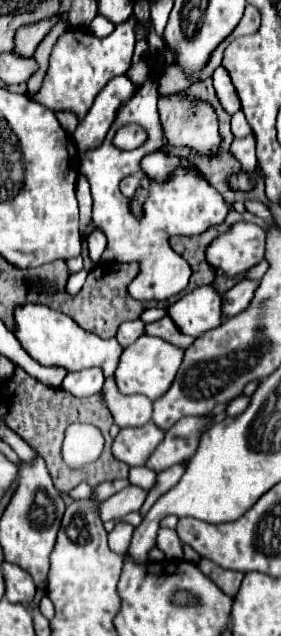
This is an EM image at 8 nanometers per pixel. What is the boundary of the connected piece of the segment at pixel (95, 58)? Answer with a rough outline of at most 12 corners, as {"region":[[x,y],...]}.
{"region":[[137,19],[103,39],[85,27],[55,41],[41,89],[51,111],[89,113],[131,67]]}

